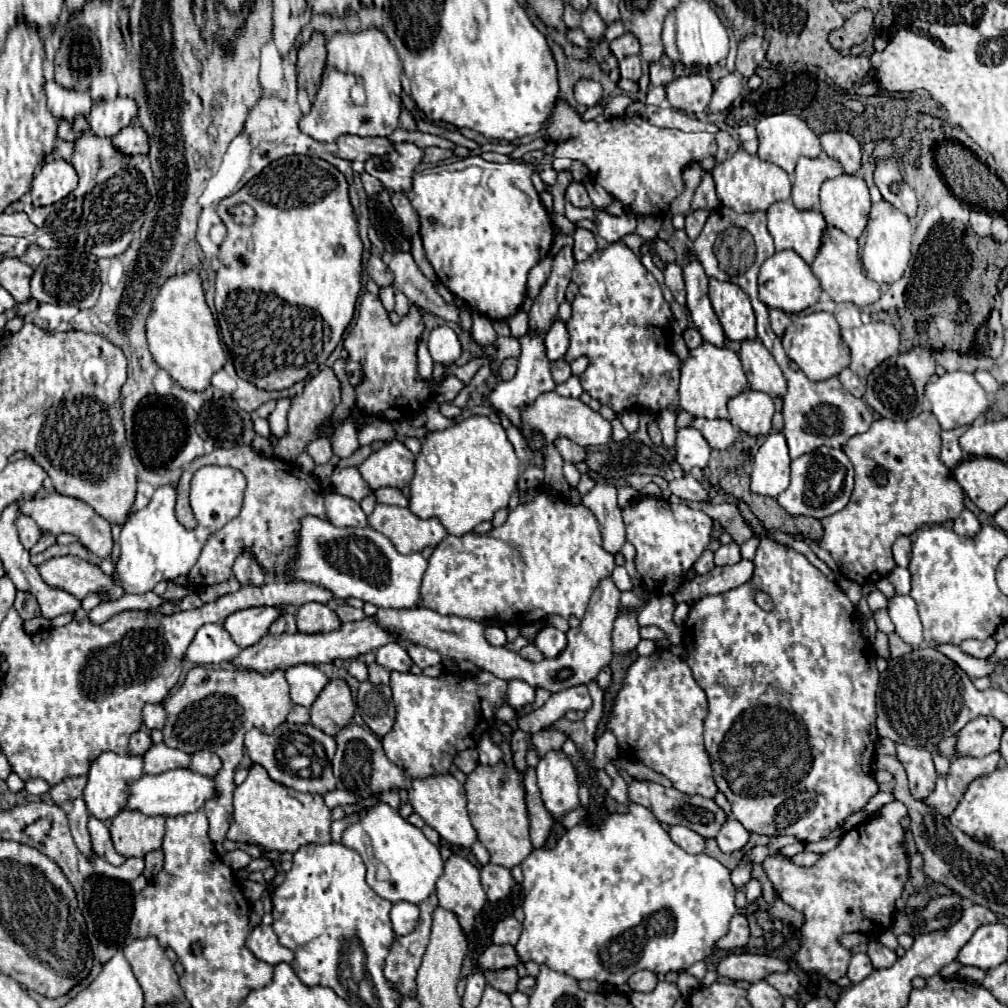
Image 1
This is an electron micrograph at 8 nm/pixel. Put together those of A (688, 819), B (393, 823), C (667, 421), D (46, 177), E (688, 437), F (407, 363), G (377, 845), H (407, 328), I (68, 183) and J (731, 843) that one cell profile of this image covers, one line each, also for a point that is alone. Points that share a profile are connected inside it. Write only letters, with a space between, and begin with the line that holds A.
A
B G
C
D I
E
F H
J

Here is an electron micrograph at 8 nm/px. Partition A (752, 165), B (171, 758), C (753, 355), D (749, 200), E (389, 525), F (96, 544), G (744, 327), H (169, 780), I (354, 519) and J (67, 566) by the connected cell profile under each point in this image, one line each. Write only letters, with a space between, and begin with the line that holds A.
A D
B
C
E
F
G
H
I
J

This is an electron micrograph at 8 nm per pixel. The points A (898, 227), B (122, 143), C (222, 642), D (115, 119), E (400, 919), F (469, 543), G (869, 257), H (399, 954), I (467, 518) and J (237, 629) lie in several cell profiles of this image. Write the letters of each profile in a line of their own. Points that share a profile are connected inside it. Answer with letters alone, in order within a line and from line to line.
A G
B
C
D
E
F
H
I
J

